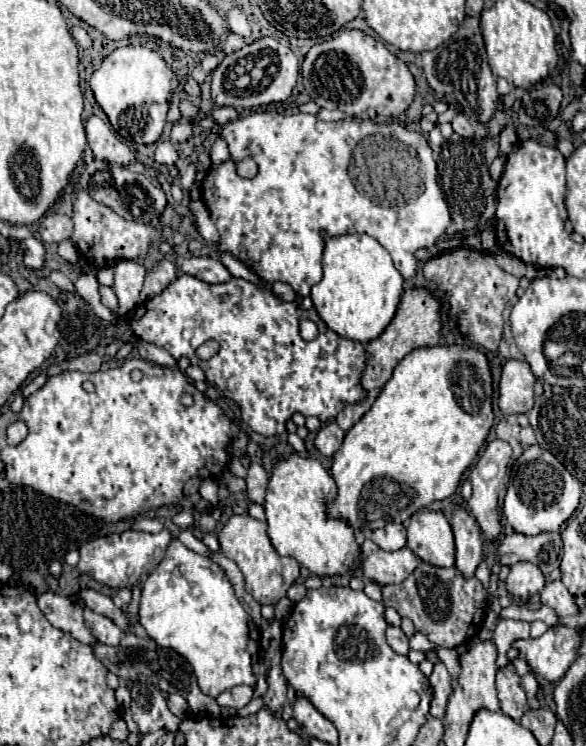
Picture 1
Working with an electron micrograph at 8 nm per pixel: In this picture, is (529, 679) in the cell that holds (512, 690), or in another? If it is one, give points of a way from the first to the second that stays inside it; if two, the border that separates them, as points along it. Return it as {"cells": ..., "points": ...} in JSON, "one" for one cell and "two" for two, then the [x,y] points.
{"cells":"two","points":[[522,674],[522,687],[524,691],[526,691],[526,695],[528,695],[531,710]]}

